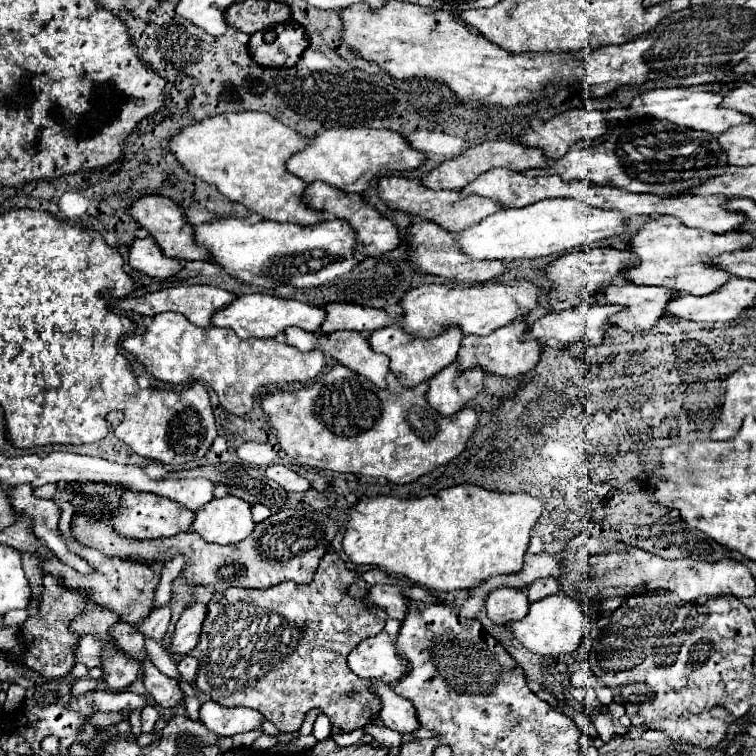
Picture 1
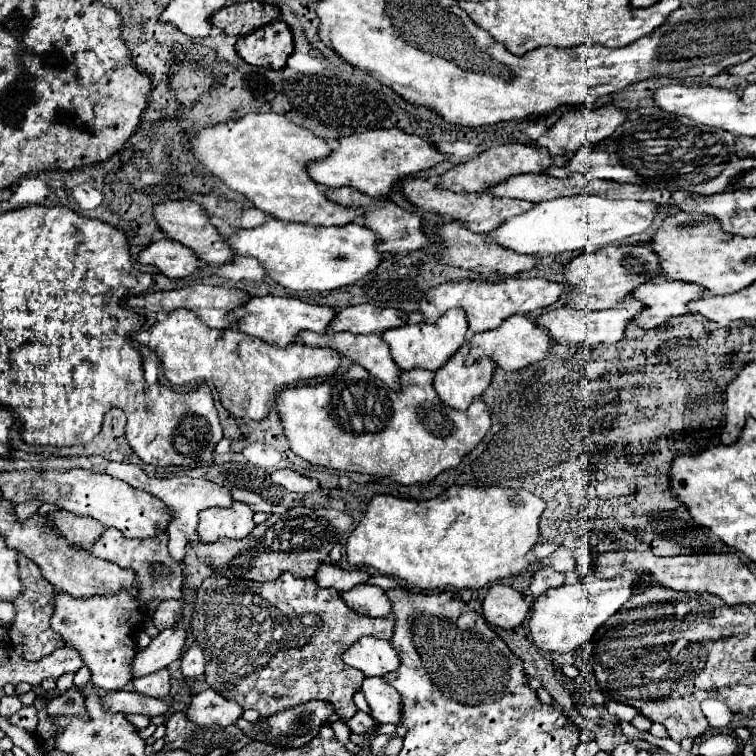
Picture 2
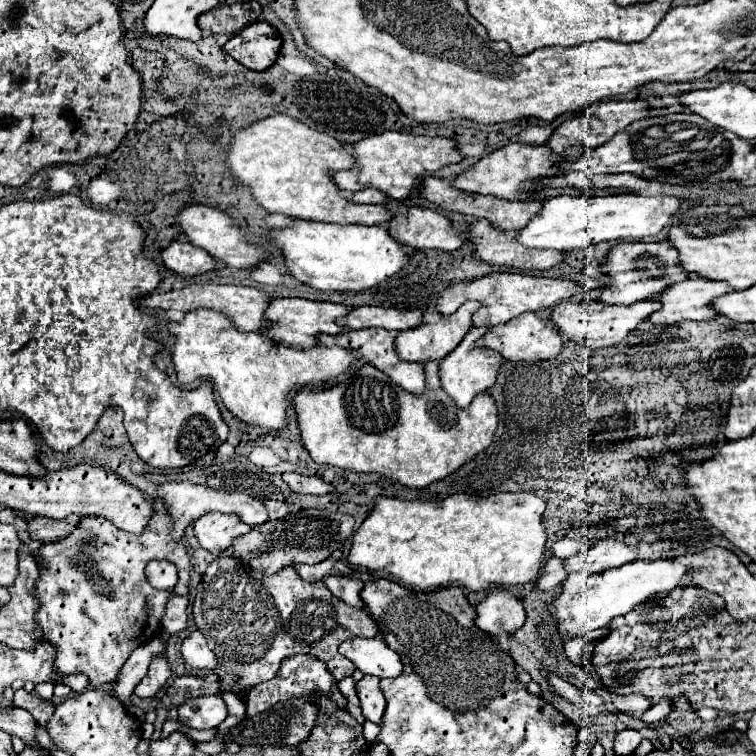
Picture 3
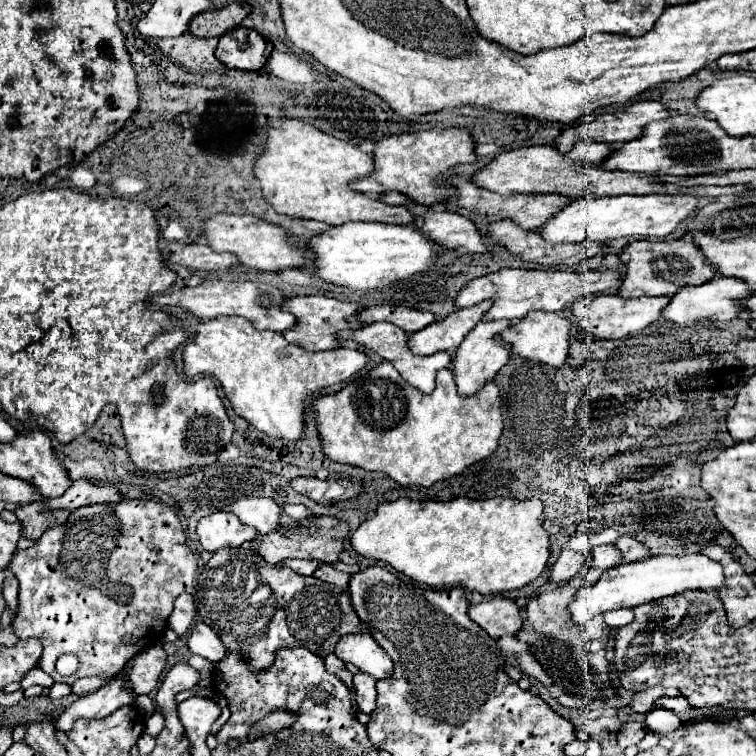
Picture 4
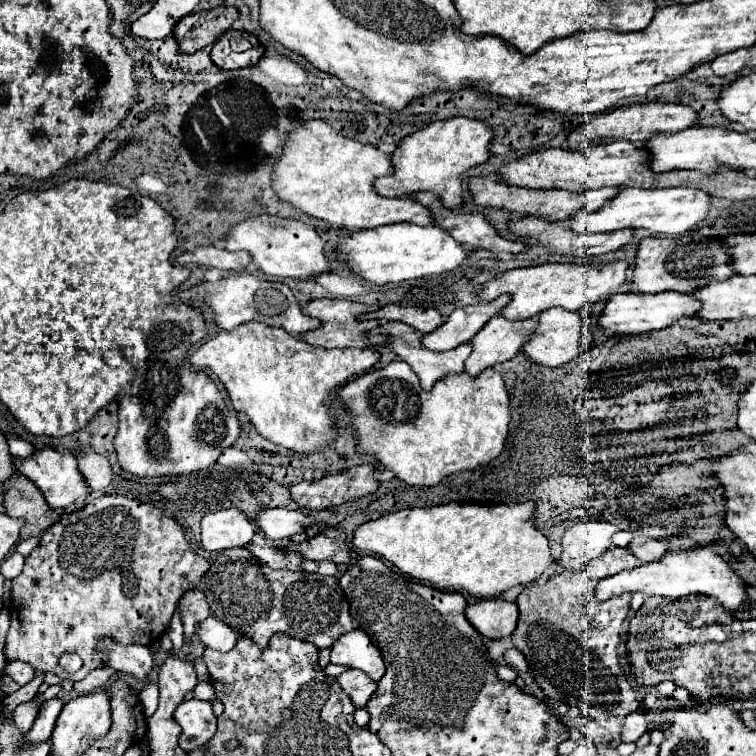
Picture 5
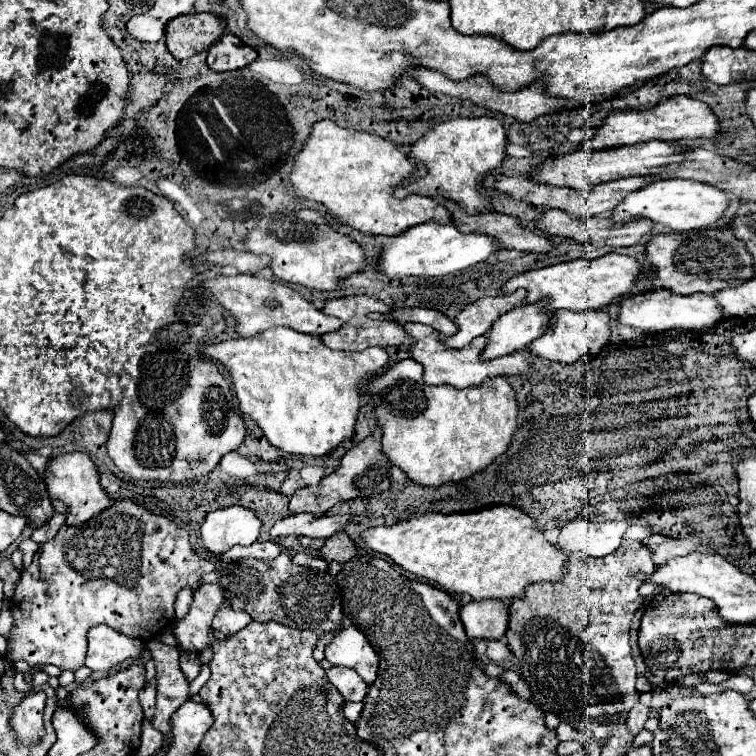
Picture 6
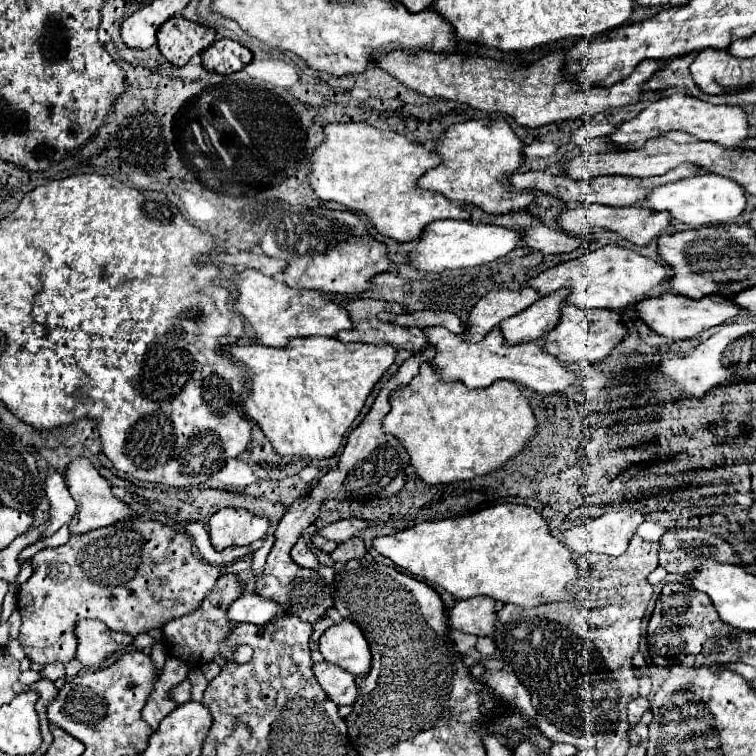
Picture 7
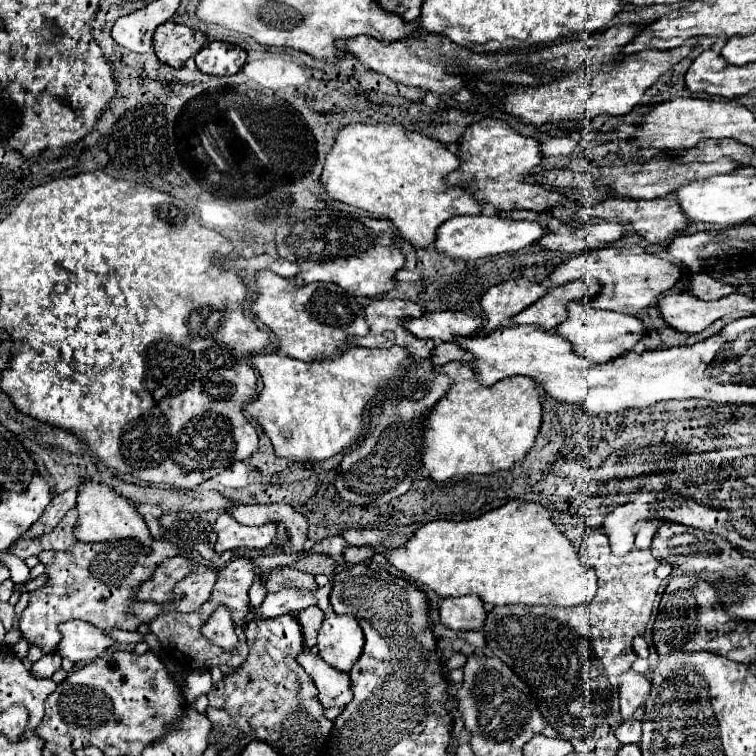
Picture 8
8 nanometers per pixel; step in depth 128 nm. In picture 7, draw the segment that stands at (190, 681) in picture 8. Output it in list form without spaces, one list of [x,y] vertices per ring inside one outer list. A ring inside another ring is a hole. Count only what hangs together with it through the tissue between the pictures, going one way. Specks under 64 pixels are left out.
[[[184,680],[184,682],[180,682],[178,686],[174,686],[174,688],[170,690],[170,698],[172,698],[176,704],[190,702],[190,700],[192,700],[192,698],[190,698],[190,690],[192,690],[190,680]]]

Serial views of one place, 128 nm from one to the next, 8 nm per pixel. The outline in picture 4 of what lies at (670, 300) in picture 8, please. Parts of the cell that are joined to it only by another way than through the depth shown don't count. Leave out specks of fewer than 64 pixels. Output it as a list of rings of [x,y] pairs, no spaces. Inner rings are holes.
[[[598,296],[593,300],[580,298],[572,304],[572,312],[578,320],[577,330],[584,336],[592,336],[596,340],[618,340],[628,336],[630,332],[642,330],[648,324],[652,324],[662,308],[670,302],[668,296],[656,296],[656,298],[632,298],[632,300],[624,300],[620,296]]]

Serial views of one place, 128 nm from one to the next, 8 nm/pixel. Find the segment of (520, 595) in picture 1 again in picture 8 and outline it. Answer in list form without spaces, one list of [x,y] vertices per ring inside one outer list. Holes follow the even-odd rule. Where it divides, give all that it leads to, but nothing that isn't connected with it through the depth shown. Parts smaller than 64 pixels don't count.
[[[478,596],[444,598],[440,602],[440,620],[450,630],[480,630],[486,614],[484,602]]]

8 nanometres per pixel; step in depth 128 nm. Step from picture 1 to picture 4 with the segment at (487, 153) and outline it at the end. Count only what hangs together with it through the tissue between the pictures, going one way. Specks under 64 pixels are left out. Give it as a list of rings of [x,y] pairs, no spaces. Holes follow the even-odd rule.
[[[524,146],[500,152],[490,164],[474,172],[472,182],[496,194],[562,194],[580,196],[618,196],[618,194],[670,194],[672,184],[658,182],[626,182],[628,174],[602,170],[602,166],[586,166],[560,154],[554,146]]]

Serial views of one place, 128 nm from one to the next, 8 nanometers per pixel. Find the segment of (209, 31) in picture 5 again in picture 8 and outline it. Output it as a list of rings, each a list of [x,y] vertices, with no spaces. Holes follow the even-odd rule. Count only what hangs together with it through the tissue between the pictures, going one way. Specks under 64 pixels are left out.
[[[172,20],[164,22],[154,32],[154,50],[160,62],[172,68],[182,68],[184,62],[200,52],[208,42],[206,34],[200,30],[190,30],[186,24],[176,24]]]

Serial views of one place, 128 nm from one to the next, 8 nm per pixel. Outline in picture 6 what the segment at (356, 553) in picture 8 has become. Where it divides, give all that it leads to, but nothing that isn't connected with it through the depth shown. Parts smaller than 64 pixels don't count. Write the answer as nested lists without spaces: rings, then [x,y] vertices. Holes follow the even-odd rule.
[[[336,532],[336,536],[330,536],[324,546],[320,548],[320,556],[328,562],[336,560],[340,564],[346,564],[350,558],[356,556],[356,544],[350,540],[348,534]]]

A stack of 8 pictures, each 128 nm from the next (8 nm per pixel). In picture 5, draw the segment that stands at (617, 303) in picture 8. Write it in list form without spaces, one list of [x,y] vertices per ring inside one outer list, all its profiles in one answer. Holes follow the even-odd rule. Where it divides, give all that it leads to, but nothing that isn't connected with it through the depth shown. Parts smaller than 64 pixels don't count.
[[[610,262],[606,266],[578,266],[578,264],[544,264],[544,266],[530,266],[530,268],[516,268],[508,270],[492,280],[488,280],[480,290],[480,300],[490,302],[498,294],[508,294],[510,302],[506,304],[502,316],[508,320],[524,320],[548,310],[552,306],[560,306],[564,310],[580,310],[584,306],[592,306],[602,302],[606,296],[614,294],[622,288],[626,280],[628,262]]]

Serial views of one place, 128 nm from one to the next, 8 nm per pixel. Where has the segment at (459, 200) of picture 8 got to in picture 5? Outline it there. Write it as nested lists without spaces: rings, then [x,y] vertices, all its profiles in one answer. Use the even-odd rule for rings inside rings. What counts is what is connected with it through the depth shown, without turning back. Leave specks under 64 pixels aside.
[[[308,120],[300,128],[288,134],[284,152],[280,160],[272,168],[272,190],[278,194],[280,202],[290,204],[298,212],[310,214],[314,218],[326,220],[332,228],[350,228],[350,230],[362,230],[362,228],[376,228],[384,224],[394,222],[412,222],[412,224],[432,224],[430,212],[410,198],[382,198],[376,194],[372,182],[374,178],[380,178],[384,174],[392,172],[392,164],[384,152],[380,152],[372,144],[360,144],[356,140],[350,140],[336,130],[332,130],[324,120]]]

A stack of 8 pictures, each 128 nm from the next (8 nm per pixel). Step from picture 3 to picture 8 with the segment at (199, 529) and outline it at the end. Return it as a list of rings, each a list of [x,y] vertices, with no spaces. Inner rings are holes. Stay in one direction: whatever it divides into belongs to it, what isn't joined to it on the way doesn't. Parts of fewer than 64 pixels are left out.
[[[228,512],[220,514],[214,522],[218,534],[216,552],[236,550],[236,548],[266,548],[276,536],[276,526],[272,522],[262,526],[244,526],[238,524]]]

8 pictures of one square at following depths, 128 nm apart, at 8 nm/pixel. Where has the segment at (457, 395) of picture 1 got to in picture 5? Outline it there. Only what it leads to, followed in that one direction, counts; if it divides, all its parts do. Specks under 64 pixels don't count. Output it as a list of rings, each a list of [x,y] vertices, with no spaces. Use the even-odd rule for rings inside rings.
[[[494,316],[480,332],[472,338],[472,354],[464,364],[464,372],[476,378],[486,368],[502,364],[516,356],[528,336],[536,330],[536,320],[506,320],[504,316]]]

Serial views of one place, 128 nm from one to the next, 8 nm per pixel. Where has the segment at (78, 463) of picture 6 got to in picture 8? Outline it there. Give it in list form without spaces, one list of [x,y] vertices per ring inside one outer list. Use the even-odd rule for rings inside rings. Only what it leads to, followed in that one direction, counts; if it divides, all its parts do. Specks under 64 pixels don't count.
[[[84,480],[78,486],[76,510],[78,510],[78,520],[76,520],[74,536],[80,542],[102,542],[102,540],[114,540],[114,538],[134,538],[142,546],[152,544],[152,536],[150,536],[150,530],[148,530],[144,518],[136,512],[132,502],[128,498],[120,496],[118,492],[114,492],[112,486],[98,484],[98,482],[92,482],[92,480]]]

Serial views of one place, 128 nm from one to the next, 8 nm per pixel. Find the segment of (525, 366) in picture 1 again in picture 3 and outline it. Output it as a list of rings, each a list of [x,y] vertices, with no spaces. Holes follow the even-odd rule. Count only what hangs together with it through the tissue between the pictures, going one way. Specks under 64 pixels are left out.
[[[524,312],[516,318],[512,318],[510,322],[502,324],[502,326],[492,326],[480,340],[478,340],[480,348],[490,348],[500,352],[500,356],[504,360],[510,362],[538,362],[538,360],[550,360],[556,358],[562,352],[562,338],[560,332],[556,328],[552,328],[550,324],[544,324],[544,320],[540,320],[536,314],[532,312]]]

